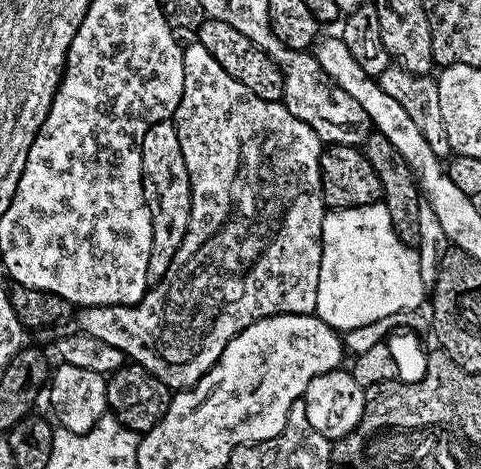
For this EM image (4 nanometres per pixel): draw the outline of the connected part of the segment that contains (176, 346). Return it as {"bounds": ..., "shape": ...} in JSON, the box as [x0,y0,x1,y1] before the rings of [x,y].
{"bounds":[72,43,328,391],"shape":[[[192,43],[190,46],[187,44],[183,48],[182,58],[184,59],[184,95],[180,95],[180,103],[176,107],[172,120],[176,127],[176,135],[180,139],[180,152],[184,154],[184,167],[188,167],[190,180],[190,218],[184,239],[164,279],[149,286],[146,294],[136,304],[88,305],[79,308],[72,321],[72,325],[75,325],[73,328],[77,332],[86,333],[93,339],[100,339],[101,342],[118,348],[133,364],[143,365],[171,391],[181,391],[196,384],[218,362],[224,347],[228,347],[230,340],[252,323],[281,313],[314,313],[322,258],[322,221],[328,212],[326,204],[322,201],[320,179],[320,159],[324,144],[317,137],[316,131],[308,123],[301,122],[292,115],[282,101],[260,99],[248,87],[244,87],[243,83],[238,83],[199,43]]]}

